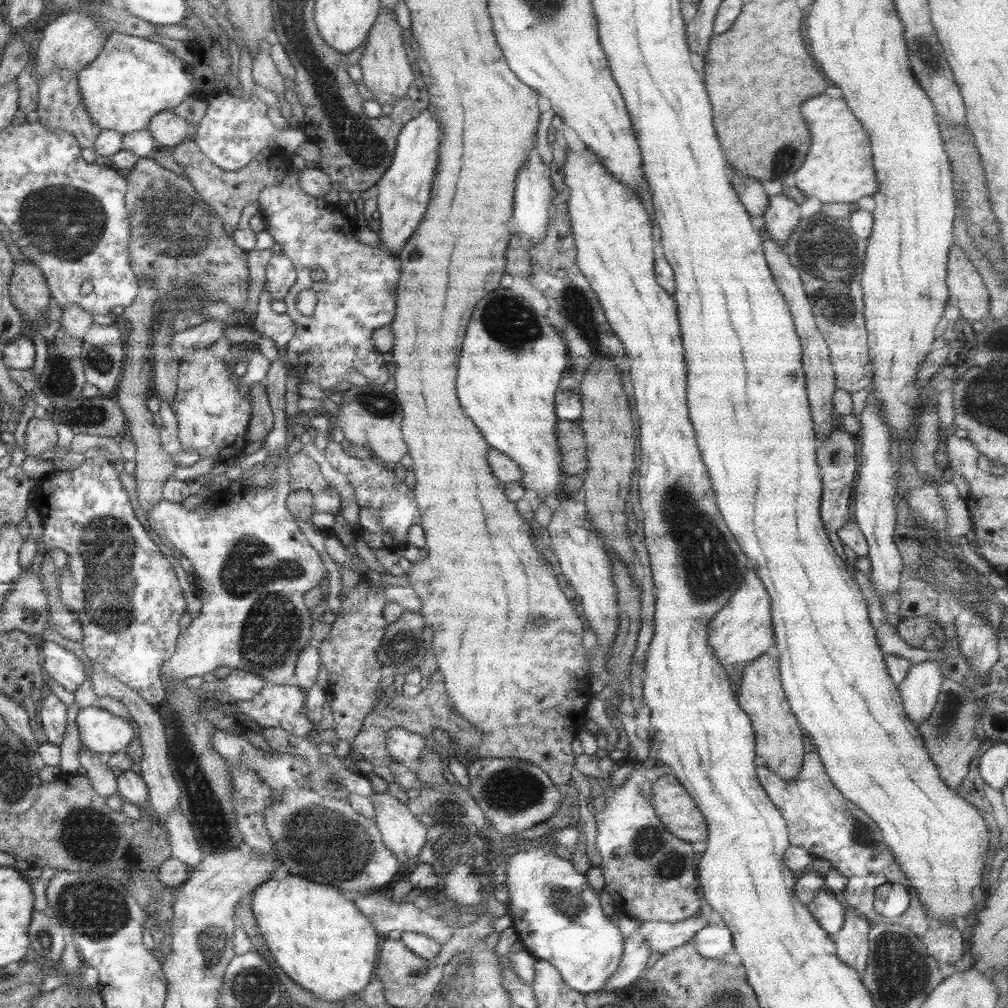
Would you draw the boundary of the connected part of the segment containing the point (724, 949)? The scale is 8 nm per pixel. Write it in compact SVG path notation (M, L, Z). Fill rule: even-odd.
M723 920L715 924L708 924L692 936L696 941L696 949L702 957L707 959L721 960L734 948L732 931Z

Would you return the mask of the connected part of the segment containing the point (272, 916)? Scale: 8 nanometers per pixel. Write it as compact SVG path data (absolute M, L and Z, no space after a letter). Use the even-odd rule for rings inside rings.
M288 875L281 880L268 879L254 890L252 914L274 962L290 980L312 992L318 1000L338 1002L359 999L360 992L372 980L382 938L347 894L328 884L310 882L300 876Z

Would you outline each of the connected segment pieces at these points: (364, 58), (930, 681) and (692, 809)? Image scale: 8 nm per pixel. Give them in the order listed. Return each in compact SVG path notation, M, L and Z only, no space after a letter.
M380 8L378 17L369 30L367 42L358 64L363 76L362 82L372 93L372 99L378 104L394 105L408 93L416 77L404 47L404 34L404 29L396 22L394 11Z
M920 661L909 668L904 680L898 684L902 706L914 725L918 726L930 717L944 678L937 661Z
M672 774L658 778L650 789L654 797L652 806L668 832L690 844L706 841L709 835L702 812Z

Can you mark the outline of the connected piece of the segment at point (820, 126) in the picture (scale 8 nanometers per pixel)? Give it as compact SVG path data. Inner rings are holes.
M814 96L804 102L804 118L808 120L812 132L812 146L804 158L802 168L795 172L796 188L806 197L818 198L822 204L857 202L863 196L878 192L876 169L872 165L870 137L862 123L856 119L846 99Z

